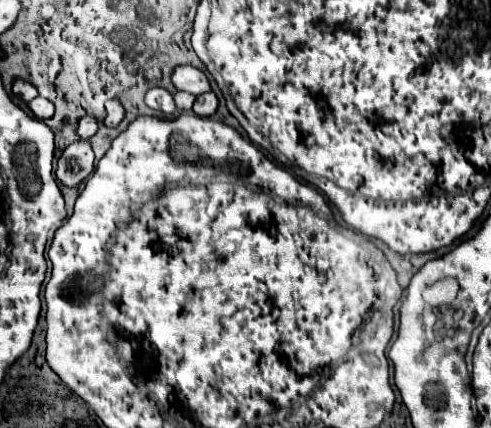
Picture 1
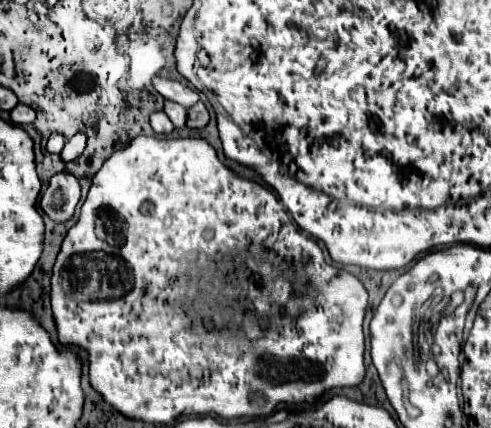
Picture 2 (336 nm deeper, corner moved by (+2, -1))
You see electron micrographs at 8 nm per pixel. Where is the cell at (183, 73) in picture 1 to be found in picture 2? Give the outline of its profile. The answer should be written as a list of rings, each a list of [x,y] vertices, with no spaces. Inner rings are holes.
[[[153,78],[153,88],[165,98],[165,100],[171,100],[171,102],[177,102],[185,108],[191,108],[193,104],[199,102],[199,94],[187,86],[183,86],[181,82],[177,80],[169,80],[169,78]]]

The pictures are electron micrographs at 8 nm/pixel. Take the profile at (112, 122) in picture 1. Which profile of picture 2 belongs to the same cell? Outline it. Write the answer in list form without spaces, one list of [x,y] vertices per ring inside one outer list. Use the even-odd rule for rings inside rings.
[[[75,134],[75,136],[63,146],[63,150],[59,152],[59,156],[61,156],[63,162],[71,162],[71,160],[75,160],[83,150],[85,150],[85,134]]]

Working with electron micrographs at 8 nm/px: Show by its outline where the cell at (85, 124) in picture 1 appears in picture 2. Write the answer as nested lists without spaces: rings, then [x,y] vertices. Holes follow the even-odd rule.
[[[51,134],[51,136],[49,136],[49,142],[47,142],[47,146],[45,146],[45,150],[51,152],[51,154],[59,154],[65,142],[67,142],[65,136],[61,136],[61,134]]]

